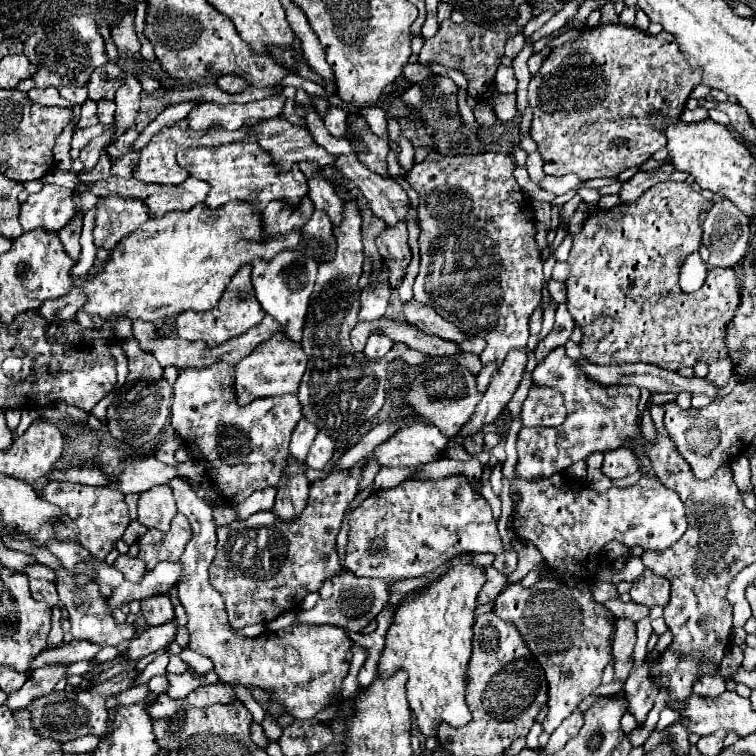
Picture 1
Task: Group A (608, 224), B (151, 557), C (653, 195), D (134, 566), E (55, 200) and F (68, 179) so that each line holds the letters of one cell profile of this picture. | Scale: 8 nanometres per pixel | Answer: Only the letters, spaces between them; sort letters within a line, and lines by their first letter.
A C
B
D
E
F

